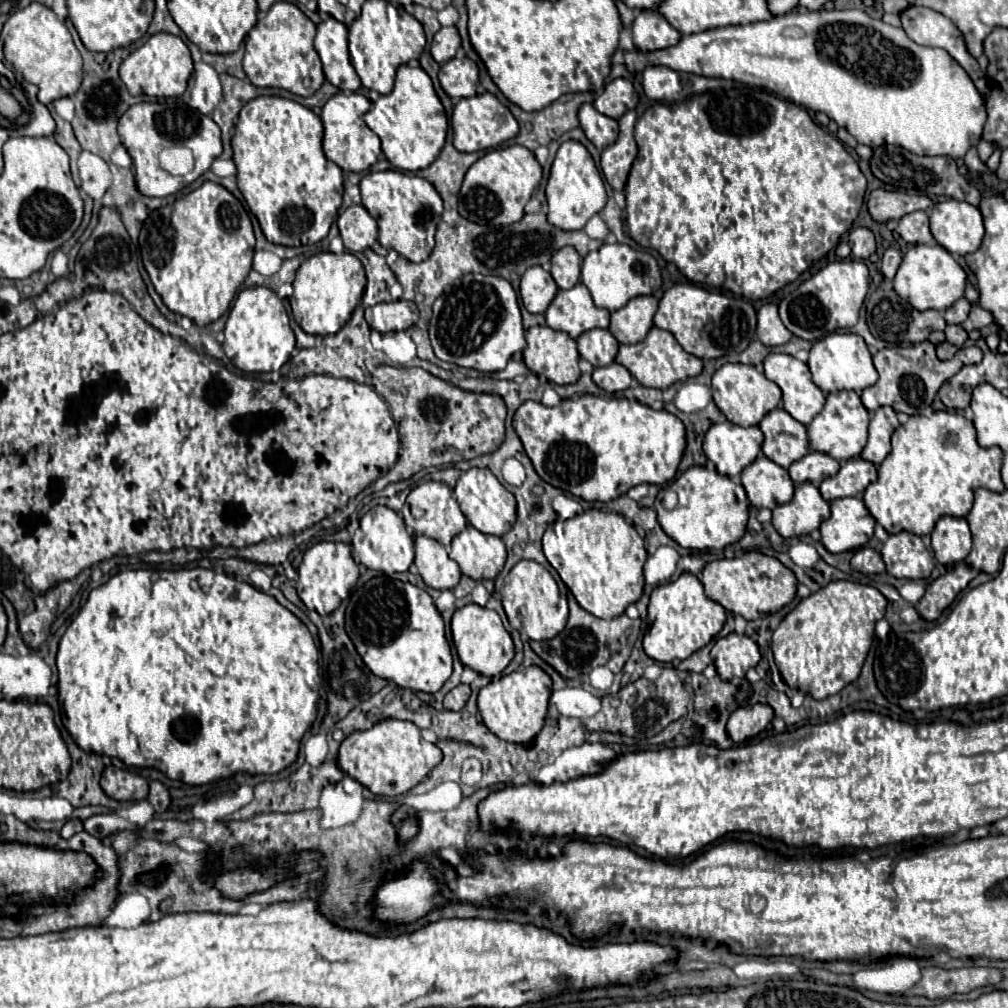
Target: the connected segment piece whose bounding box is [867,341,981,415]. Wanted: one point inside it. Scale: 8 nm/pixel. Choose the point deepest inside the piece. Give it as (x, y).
(909, 376)

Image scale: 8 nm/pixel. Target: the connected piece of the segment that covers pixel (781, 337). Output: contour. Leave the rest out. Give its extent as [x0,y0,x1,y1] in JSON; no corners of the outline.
[757,303,793,347]

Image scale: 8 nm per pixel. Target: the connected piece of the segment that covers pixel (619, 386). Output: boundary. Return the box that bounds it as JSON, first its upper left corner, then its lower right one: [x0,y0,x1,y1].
[593,363,633,393]

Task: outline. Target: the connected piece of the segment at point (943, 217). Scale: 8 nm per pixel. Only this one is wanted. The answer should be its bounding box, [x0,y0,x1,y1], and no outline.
[929,199,985,255]

